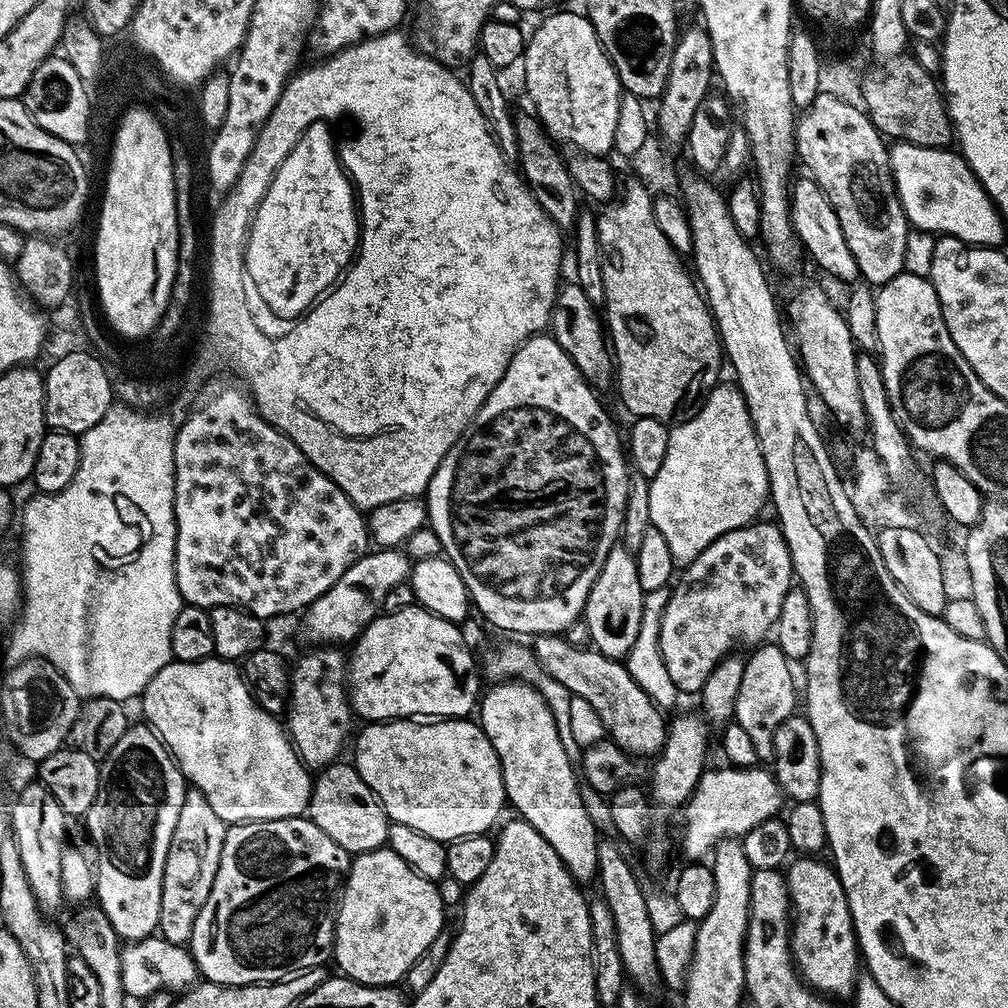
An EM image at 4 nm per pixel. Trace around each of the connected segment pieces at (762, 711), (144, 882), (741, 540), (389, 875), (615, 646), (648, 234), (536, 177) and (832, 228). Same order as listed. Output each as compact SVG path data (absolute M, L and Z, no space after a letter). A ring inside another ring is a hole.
M774 642L761 643L753 652L756 653L744 661L734 720L754 741L757 761L768 762L774 754L774 730L778 730L778 726L797 711L796 680L792 677L793 665Z
M133 723L126 734L122 734L122 739L101 763L98 798L86 817L88 832L96 843L94 896L106 918L110 918L110 926L114 926L124 942L145 940L160 927L162 874L166 866L166 854L170 850L170 838L174 838L174 826L178 826L178 810L182 810L186 791L184 773L176 765L171 752L153 728L149 728L147 723L139 723Z
M753 522L744 528L735 528L722 534L722 538L706 546L706 550L702 550L702 554L698 554L698 558L694 558L694 562L690 562L679 573L680 581L678 576L675 581L676 589L671 589L668 605L662 614L660 649L666 662L666 670L670 670L681 693L701 691L716 664L712 661L712 650L723 657L729 651L728 644L734 643L736 639L744 644L752 644L751 646L759 645L767 637L764 635L773 631L778 610L782 610L782 598L786 598L786 594L794 586L790 550L786 546L779 523L760 523Z
M390 847L375 848L369 852L362 852L351 857L348 865L348 874L344 878L342 891L338 897L338 907L336 910L336 938L334 941L334 964L336 964L341 973L347 976L349 980L357 980L363 984L375 984L377 986L392 986L397 982L403 981L404 975L410 970L410 966L419 956L430 946L430 942L434 942L434 938L445 927L444 915L446 909L442 898L438 894L436 884L431 880L422 878L410 866L406 866L406 862L402 862L402 858L398 858L398 854L394 854L394 850Z
M623 546L613 547L602 562L598 578L594 578L594 586L590 586L584 607L582 618L590 628L591 647L606 658L623 661L638 638L638 630L642 630L644 594L634 553Z
M629 179L628 185L623 185L622 191L619 193L615 202L609 203L608 208L602 211L596 217L596 225L598 226L598 242L600 243L600 257L602 258L602 286L604 287L604 303L603 311L606 313L606 332L610 337L610 348L614 353L614 385L620 391L620 400L624 403L624 408L636 418L654 418L658 422L675 426L686 422L694 413L700 409L705 398L709 396L713 388L716 387L720 376L720 363L724 364L725 349L721 347L720 332L716 328L715 318L708 306L708 301L697 281L694 279L693 273L684 269L681 253L674 250L674 246L670 246L670 242L666 242L666 234L662 234L662 230L658 230L658 226L654 222L654 210L652 209L652 201L654 196L648 192L646 186L640 184L639 180Z
M517 115L515 117L515 124L517 142L520 144L518 164L522 169L522 175L525 181L527 181L529 190L534 194L538 206L542 206L542 210L546 210L548 217L561 230L571 229L575 225L576 215L580 213L582 200L578 195L575 182L572 181L568 173L565 157L562 155L562 152L560 156L559 150L556 149L558 147L557 141L549 136L547 129L544 128L544 125L535 115Z
M811 178L800 181L797 179L791 185L790 199L792 201L792 225L807 259L809 256L822 271L829 272L836 280L855 281L860 276L858 263L855 262L854 253L849 249L849 243L842 234L842 227L839 226L834 206L819 188L818 182Z

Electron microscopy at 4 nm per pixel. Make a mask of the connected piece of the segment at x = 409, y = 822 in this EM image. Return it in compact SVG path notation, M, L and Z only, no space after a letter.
M401 718L399 720L385 720L383 722L368 722L364 729L355 737L356 760L354 766L358 774L366 782L366 786L372 788L372 792L380 800L380 805L386 810L389 821L402 826L414 826L414 830L422 830L422 834L430 834L430 838L438 838L445 842L451 842L467 836L482 836L489 831L488 827L500 816L500 811L506 808L504 794L504 779L500 769L500 759L494 750L494 746L486 738L486 734L480 729L479 723L468 718L436 718L431 722L421 722L416 718Z

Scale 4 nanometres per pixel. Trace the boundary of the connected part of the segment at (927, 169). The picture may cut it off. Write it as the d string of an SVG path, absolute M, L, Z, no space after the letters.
M895 141L889 147L890 170L905 216L913 229L958 238L972 247L1001 247L1005 219L963 156L950 148Z

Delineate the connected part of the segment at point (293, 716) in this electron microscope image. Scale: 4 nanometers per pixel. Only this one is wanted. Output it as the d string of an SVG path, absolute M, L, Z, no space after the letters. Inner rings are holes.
M316 646L290 672L288 696L288 739L296 747L300 759L312 770L323 770L341 759L344 743L353 735L352 701L348 683L348 660L339 647ZM352 732L352 733L351 733Z

